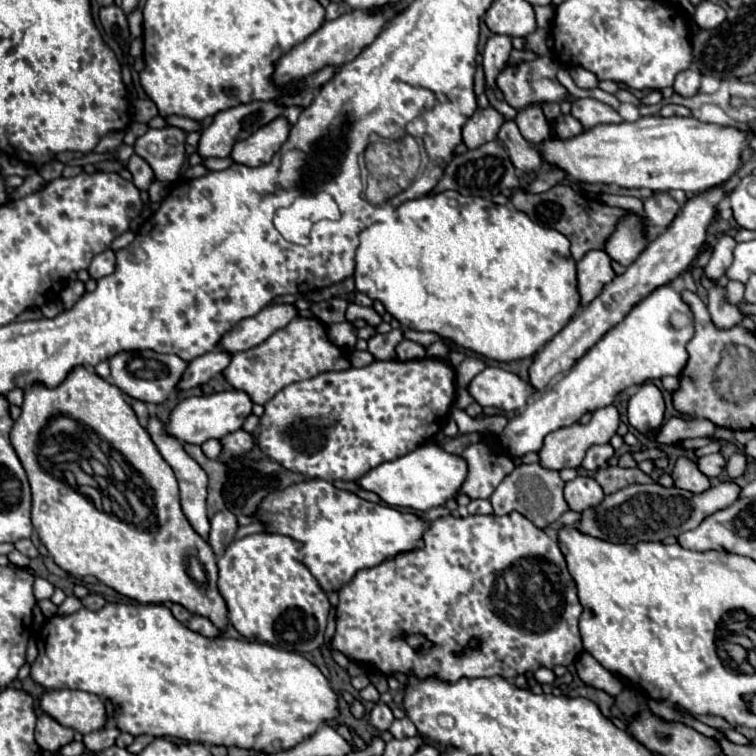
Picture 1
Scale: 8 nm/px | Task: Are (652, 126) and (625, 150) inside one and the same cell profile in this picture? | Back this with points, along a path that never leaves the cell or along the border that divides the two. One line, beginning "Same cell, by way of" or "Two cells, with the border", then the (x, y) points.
Same cell, by way of (640, 140)

